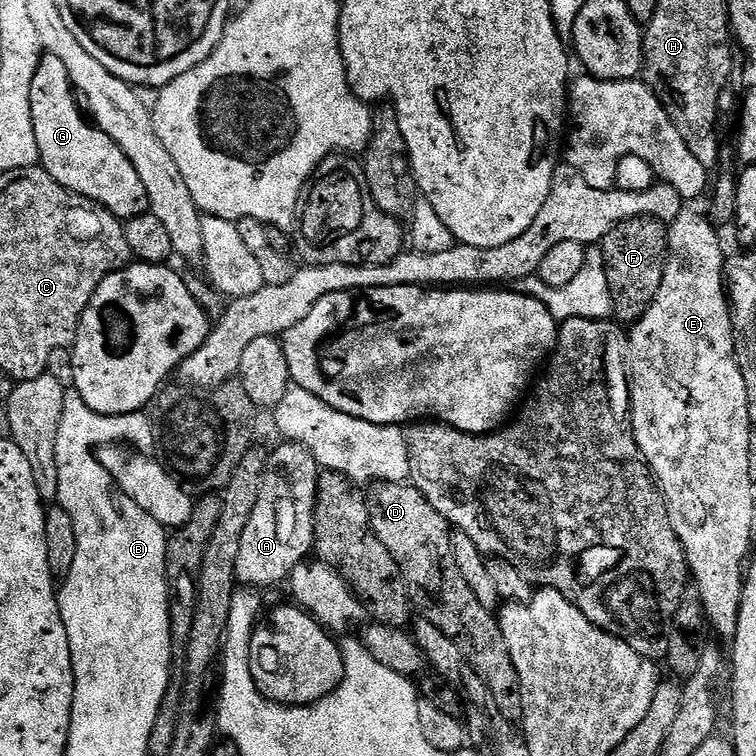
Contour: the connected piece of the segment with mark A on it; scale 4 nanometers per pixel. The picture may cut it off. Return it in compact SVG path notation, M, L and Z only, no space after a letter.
M280 442L272 453L267 453L258 502L254 502L254 514L250 514L242 546L238 546L236 578L241 585L257 590L283 585L294 568L309 559L316 543L314 514L321 471L310 450L300 444Z

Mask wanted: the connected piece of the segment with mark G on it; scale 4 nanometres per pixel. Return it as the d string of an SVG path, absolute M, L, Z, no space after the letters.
M44 52L30 86L30 110L34 118L34 138L38 138L40 164L48 171L50 178L57 180L64 188L102 205L120 221L141 216L148 211L146 186L142 186L142 178L138 178L134 166L130 166L130 158L122 154L120 147L95 123L86 119L75 99L77 97L68 80L65 64L58 62L54 54Z

